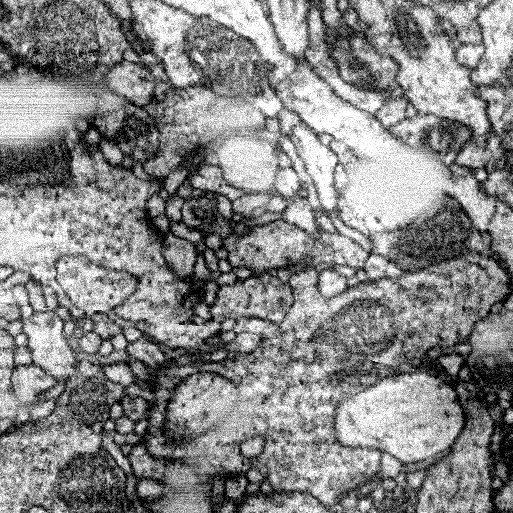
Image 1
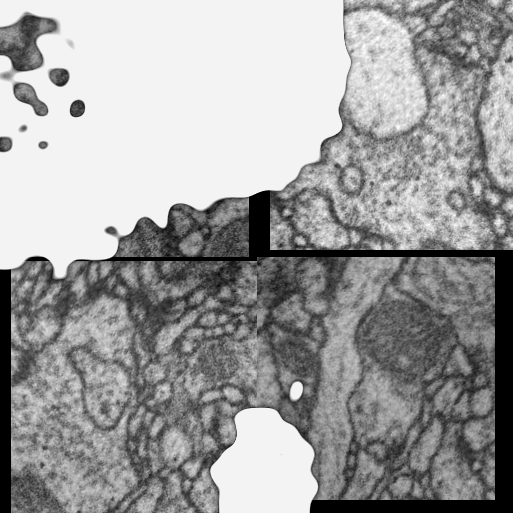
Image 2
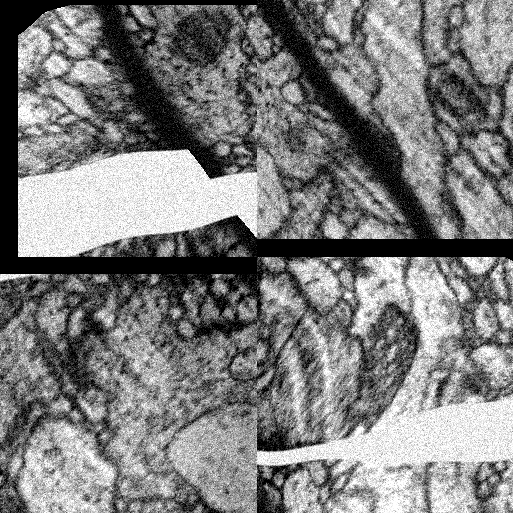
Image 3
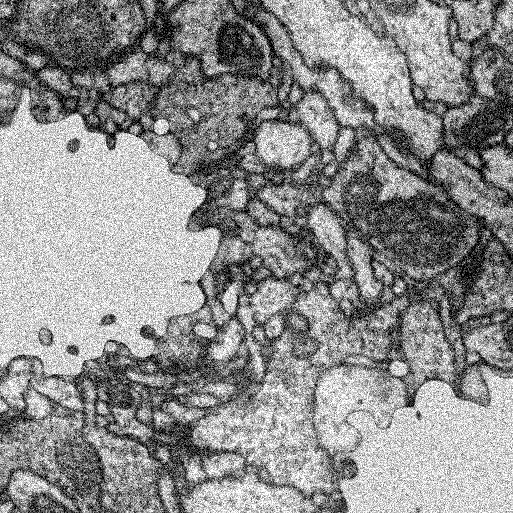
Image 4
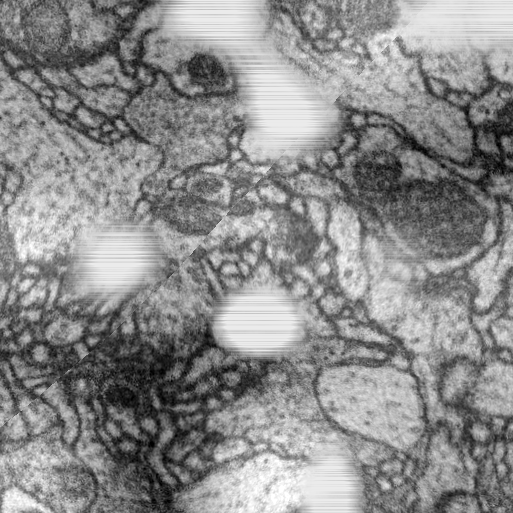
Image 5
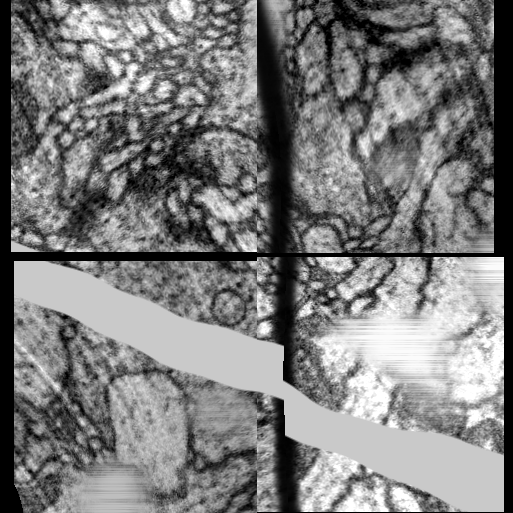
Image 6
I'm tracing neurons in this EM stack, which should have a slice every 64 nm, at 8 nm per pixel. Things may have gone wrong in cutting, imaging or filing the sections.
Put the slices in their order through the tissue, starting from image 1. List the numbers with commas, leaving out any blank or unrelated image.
1, 2, 3, 6, 4, 5

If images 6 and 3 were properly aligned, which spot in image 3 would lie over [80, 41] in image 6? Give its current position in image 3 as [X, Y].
[29, 128]

